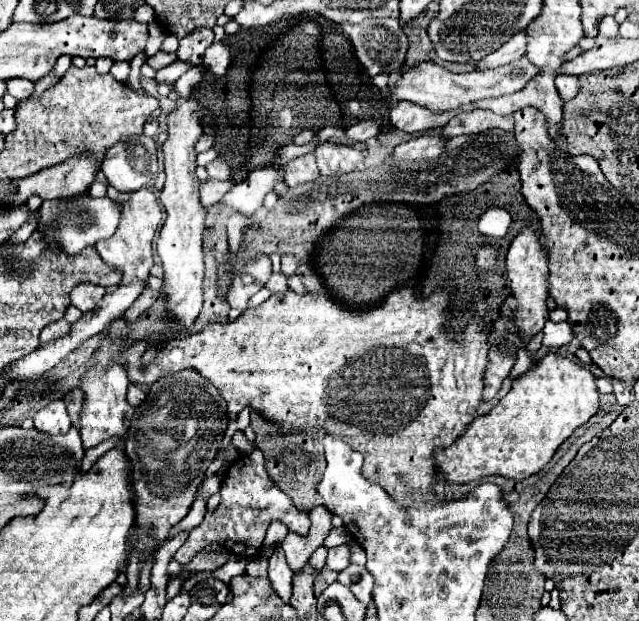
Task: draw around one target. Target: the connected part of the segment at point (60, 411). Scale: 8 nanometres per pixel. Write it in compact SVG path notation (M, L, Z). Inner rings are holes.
M60 398L52 400L48 406L38 410L34 416L34 428L46 434L66 434L70 424L72 424L70 416Z

